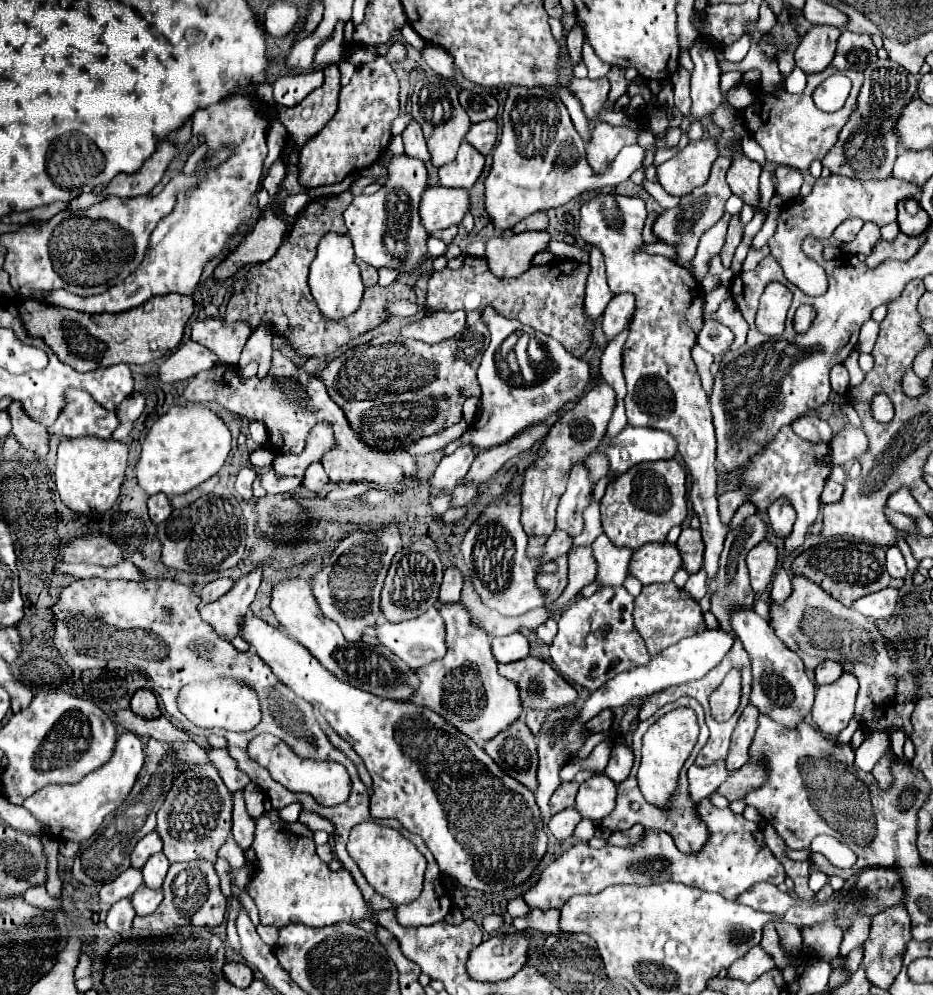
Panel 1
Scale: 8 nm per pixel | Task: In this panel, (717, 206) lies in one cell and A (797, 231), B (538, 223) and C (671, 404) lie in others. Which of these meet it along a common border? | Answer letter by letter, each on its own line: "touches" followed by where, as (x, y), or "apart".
A: apart
B: apart
C: touches (681, 264)

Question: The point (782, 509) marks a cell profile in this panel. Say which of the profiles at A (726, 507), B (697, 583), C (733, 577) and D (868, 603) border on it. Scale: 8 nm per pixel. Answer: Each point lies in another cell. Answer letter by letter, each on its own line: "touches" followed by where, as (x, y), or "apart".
A: apart
B: apart
C: touches (768, 525)
D: apart

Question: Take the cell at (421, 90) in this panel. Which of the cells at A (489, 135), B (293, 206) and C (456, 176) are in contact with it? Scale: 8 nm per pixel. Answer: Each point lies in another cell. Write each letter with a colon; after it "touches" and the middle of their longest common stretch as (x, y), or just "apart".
A: touches (467, 132)
B: apart
C: touches (454, 157)

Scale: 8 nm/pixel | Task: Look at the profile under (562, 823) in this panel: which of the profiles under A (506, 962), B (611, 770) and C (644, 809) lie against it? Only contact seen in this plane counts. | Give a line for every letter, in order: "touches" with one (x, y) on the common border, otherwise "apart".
A: apart
B: apart
C: apart

